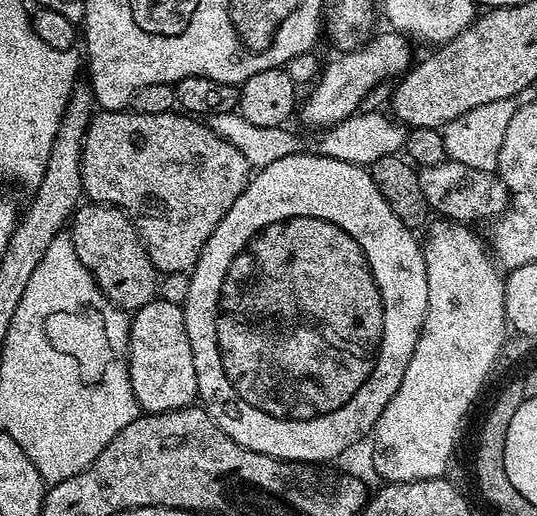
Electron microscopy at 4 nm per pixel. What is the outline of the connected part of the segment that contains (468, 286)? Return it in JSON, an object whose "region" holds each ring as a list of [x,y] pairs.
{"region":[[[439,217],[426,228],[427,240],[424,238],[421,243],[429,281],[429,305],[421,337],[413,349],[409,369],[405,369],[405,377],[401,377],[401,385],[397,385],[397,393],[393,393],[373,428],[375,444],[371,447],[371,463],[387,483],[438,479],[448,474],[447,466],[451,463],[463,418],[474,405],[483,382],[492,374],[495,359],[509,335],[504,272],[493,262],[488,244],[484,240],[482,243],[471,230],[468,224]]]}

